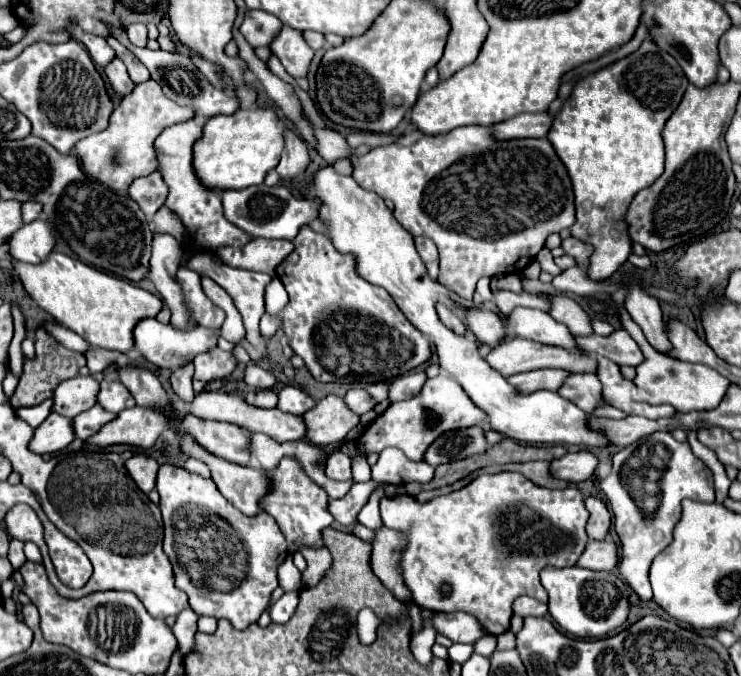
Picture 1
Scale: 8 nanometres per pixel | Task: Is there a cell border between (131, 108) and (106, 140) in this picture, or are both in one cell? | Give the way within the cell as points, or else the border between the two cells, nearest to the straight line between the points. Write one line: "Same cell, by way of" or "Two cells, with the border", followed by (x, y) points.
Same cell, by way of (130, 129)

